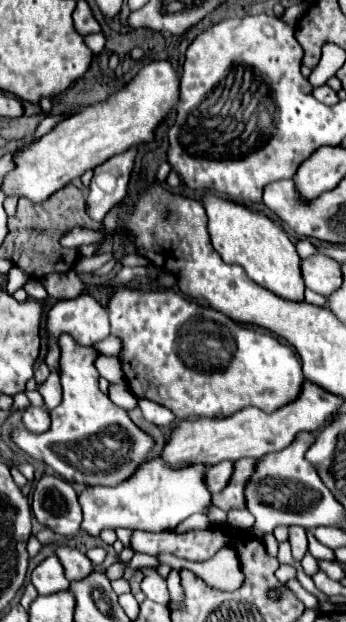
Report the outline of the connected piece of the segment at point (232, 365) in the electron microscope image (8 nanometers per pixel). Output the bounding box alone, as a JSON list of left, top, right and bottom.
[108,286,304,420]

